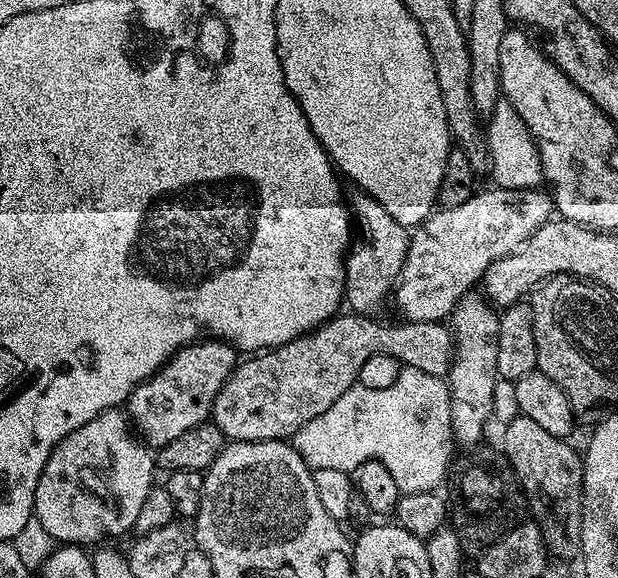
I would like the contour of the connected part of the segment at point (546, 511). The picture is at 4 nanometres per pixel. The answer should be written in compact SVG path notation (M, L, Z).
M515 416L508 422L504 430L504 447L502 453L516 474L526 499L527 509L536 526L542 532L548 553L556 558L580 558L580 537L582 536L582 496L584 495L584 460L579 449L571 446L571 441L550 436L546 428L541 428L537 422L523 416Z

